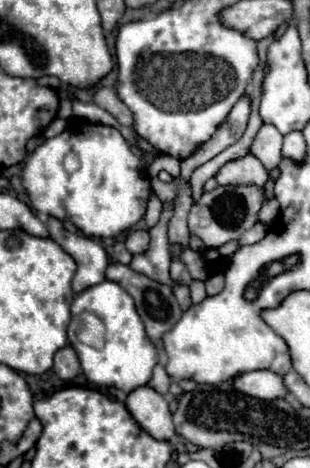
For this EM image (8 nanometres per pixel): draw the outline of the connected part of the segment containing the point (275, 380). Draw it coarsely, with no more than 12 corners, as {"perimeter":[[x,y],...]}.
{"perimeter":[[270,370],[244,372],[232,386],[248,396],[286,398],[284,382]]}

